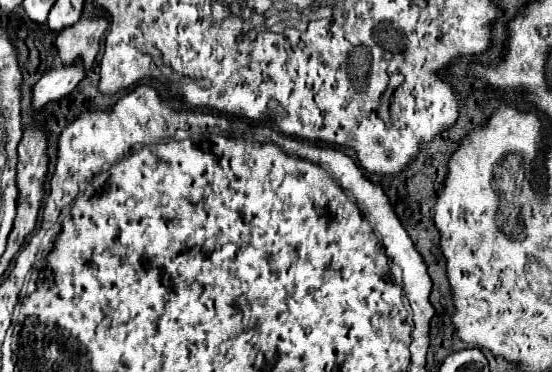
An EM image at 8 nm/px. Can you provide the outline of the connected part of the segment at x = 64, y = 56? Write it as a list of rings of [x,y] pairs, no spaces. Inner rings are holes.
[[[85,16],[77,24],[63,28],[55,42],[63,64],[71,64],[77,58],[83,58],[85,70],[89,70],[99,52],[99,40],[107,26],[109,20],[105,16]]]

